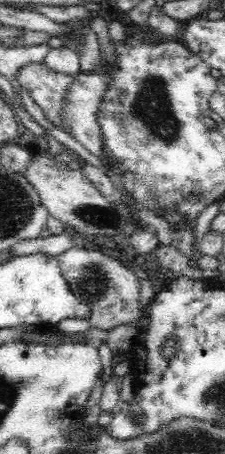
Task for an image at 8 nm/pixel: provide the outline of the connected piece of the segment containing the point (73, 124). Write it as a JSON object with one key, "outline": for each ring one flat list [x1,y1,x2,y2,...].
{"outline":[[80,72,67,91,62,114,73,138,100,159,104,156,104,143,98,124,98,112,102,96,109,87,106,74]]}

